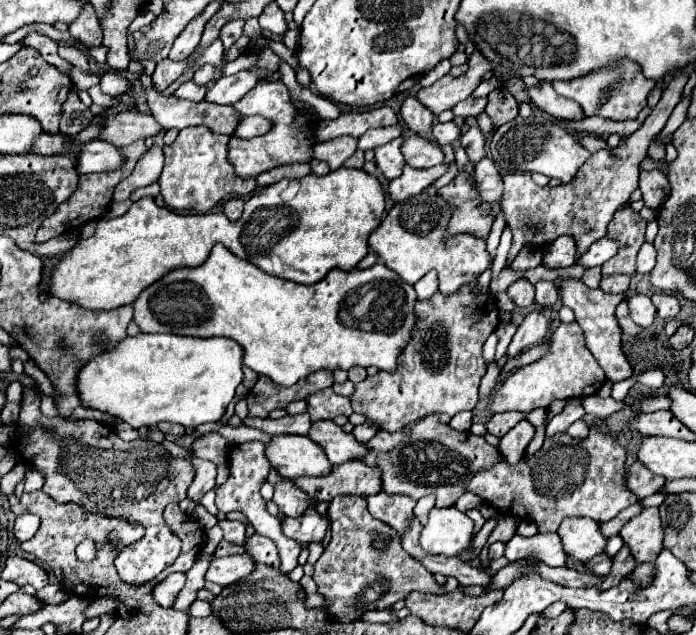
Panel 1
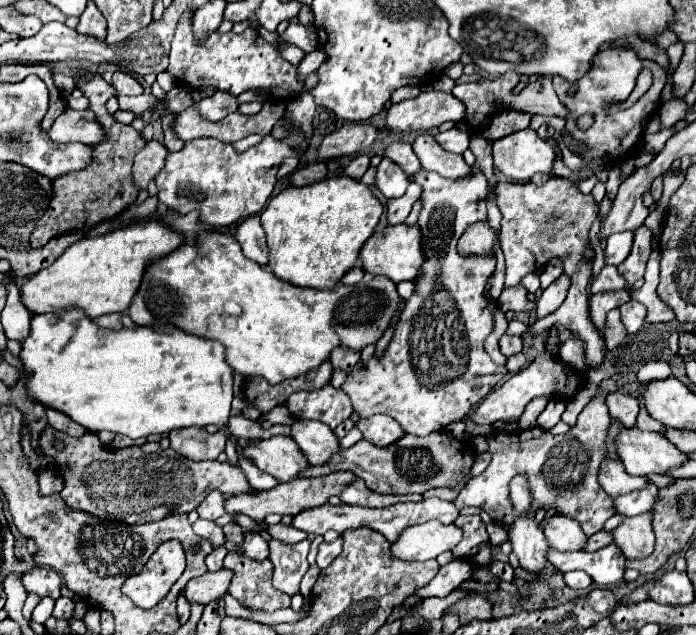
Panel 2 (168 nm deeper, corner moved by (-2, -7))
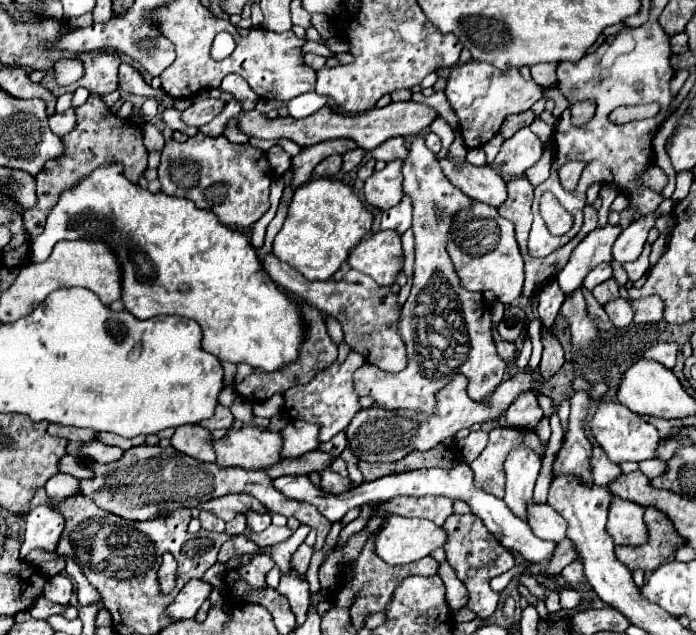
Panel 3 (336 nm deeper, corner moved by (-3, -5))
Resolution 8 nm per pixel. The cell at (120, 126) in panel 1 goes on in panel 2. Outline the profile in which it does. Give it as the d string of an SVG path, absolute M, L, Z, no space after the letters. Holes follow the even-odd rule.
M67 108L49 130L51 140L57 142L83 142L89 146L97 146L107 140L103 126L97 122L91 110L73 110Z

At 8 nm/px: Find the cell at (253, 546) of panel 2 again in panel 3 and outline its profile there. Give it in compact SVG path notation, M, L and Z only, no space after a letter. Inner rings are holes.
M246 512L246 518L248 518L248 526L254 530L254 532L262 532L266 526L270 526L270 520L272 520L272 514L270 512L264 512L264 514L258 514L258 512Z

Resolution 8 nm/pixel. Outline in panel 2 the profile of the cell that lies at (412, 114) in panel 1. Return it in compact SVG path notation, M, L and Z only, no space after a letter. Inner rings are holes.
M419 134L413 142L413 150L425 170L435 170L443 178L457 180L469 174L469 166L463 162L463 158L443 150L433 134Z

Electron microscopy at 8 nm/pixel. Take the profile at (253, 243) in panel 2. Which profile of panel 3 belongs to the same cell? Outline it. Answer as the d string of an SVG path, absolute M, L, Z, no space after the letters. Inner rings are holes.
M274 254L266 256L264 270L268 276L278 282L282 288L290 290L298 298L310 302L316 306L320 312L334 316L344 330L344 340L346 344L368 358L370 364L378 366L384 372L400 372L408 366L406 358L406 346L398 334L398 320L400 320L400 304L398 304L398 294L390 290L390 286L378 286L370 276L360 274L356 270L348 270L346 276L336 282L336 280L324 280L324 282L310 282L302 274L298 274L294 268L286 266Z

